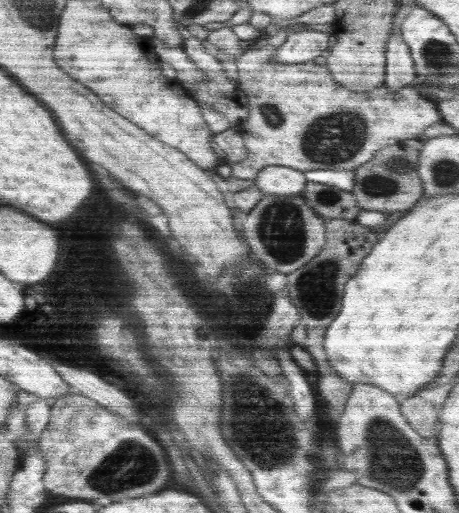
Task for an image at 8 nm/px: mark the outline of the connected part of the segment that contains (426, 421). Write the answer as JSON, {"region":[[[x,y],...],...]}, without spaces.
{"region":[[[418,396],[401,399],[399,405],[401,413],[406,417],[408,424],[420,436],[432,440],[437,438],[438,430],[434,430],[434,422],[436,422],[436,410],[434,410],[434,406],[426,404]]]}

